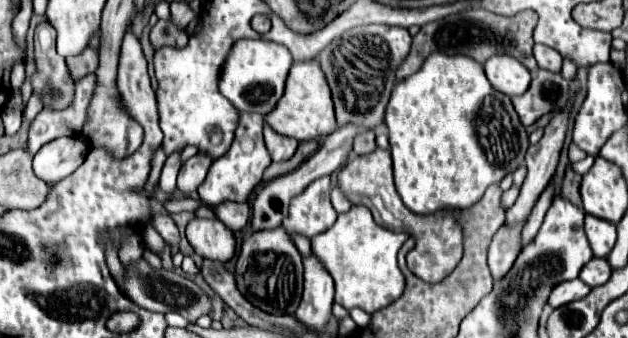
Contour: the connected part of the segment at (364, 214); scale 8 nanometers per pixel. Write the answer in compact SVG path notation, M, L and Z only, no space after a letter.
M353 206L323 234L311 240L313 254L321 260L335 282L335 302L343 308L361 308L369 314L395 302L405 288L405 278L397 268L397 252L409 236L375 224L369 208Z

